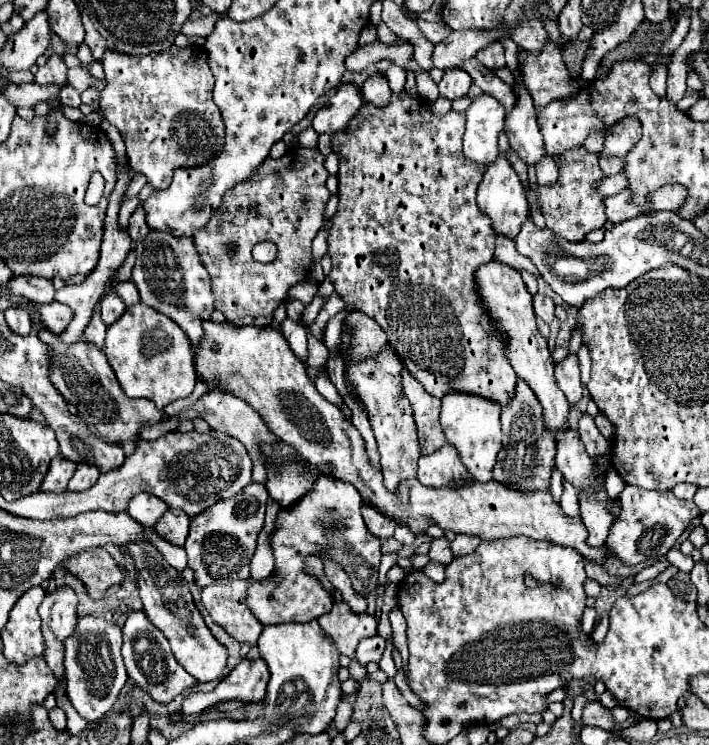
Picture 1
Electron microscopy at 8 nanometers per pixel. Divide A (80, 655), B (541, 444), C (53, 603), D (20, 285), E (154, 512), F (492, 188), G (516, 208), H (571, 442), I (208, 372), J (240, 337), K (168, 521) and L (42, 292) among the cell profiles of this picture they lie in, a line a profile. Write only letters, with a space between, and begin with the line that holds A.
A
B
C
D L
E
F G
H
I J
K

